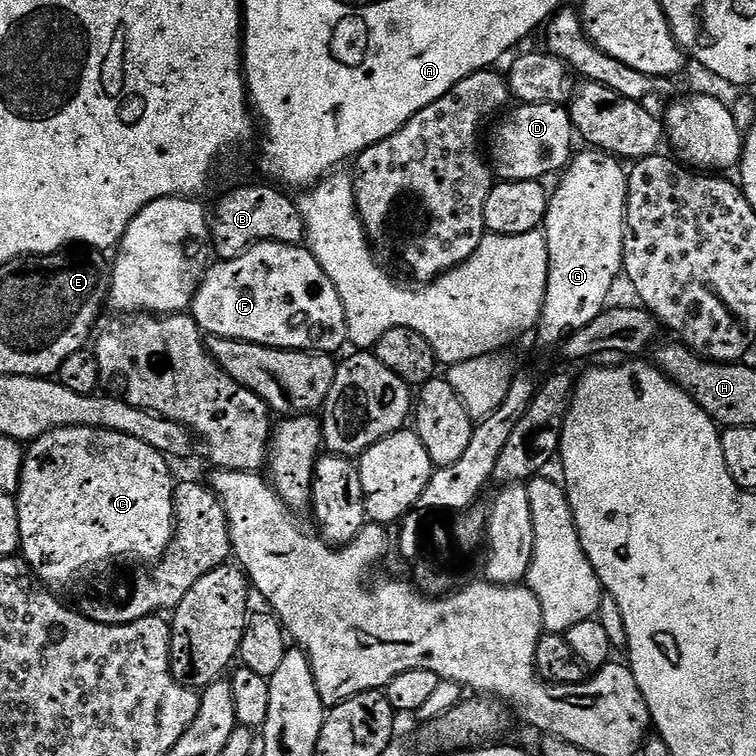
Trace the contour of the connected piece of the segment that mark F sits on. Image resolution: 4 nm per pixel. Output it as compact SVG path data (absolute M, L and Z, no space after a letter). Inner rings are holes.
M264 240L261 244L252 244L242 254L238 254L238 258L230 258L229 260L216 260L212 265L205 267L204 277L196 291L196 297L192 300L190 315L196 321L200 331L208 336L221 336L222 338L230 338L231 340L241 340L242 342L250 342L251 344L261 344L262 346L270 346L271 348L289 348L295 352L322 352L325 354L336 354L340 347L348 344L348 331L346 330L346 314L342 310L342 298L338 298L338 290L334 290L334 282L330 282L330 278L326 278L326 274L322 270L322 266L318 266L318 262L308 251L307 247L299 244L279 244L278 242L270 242Z

